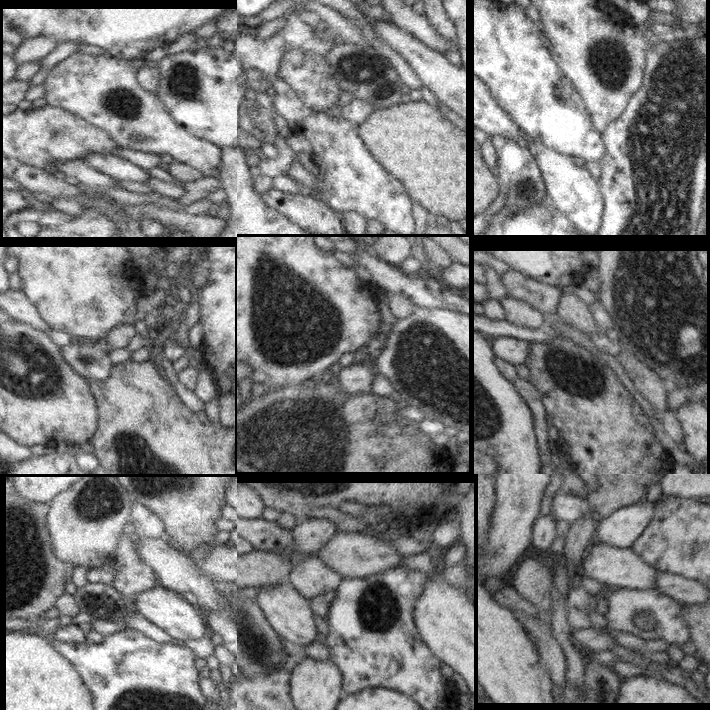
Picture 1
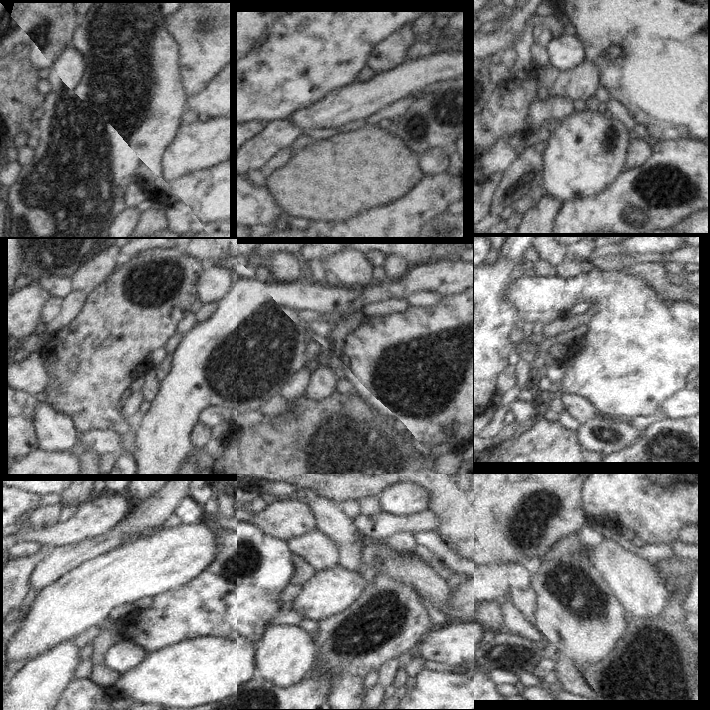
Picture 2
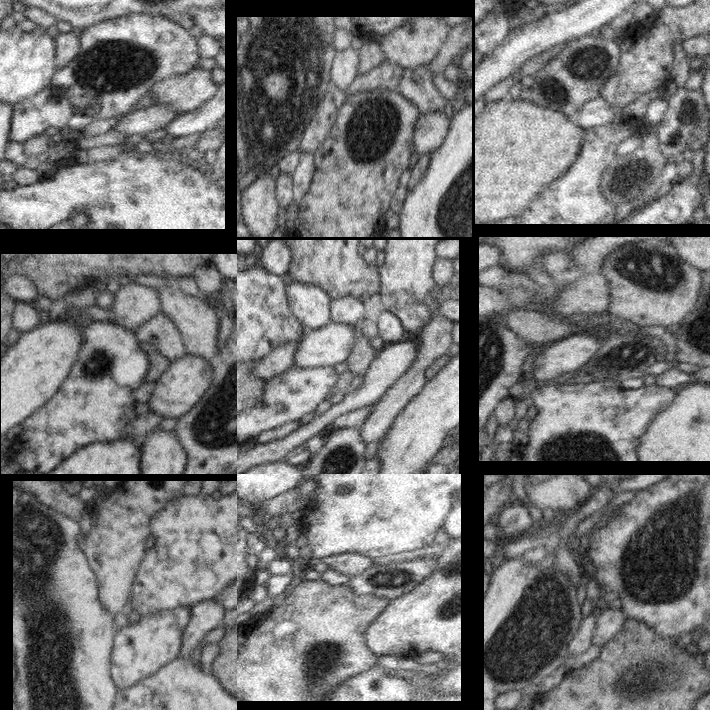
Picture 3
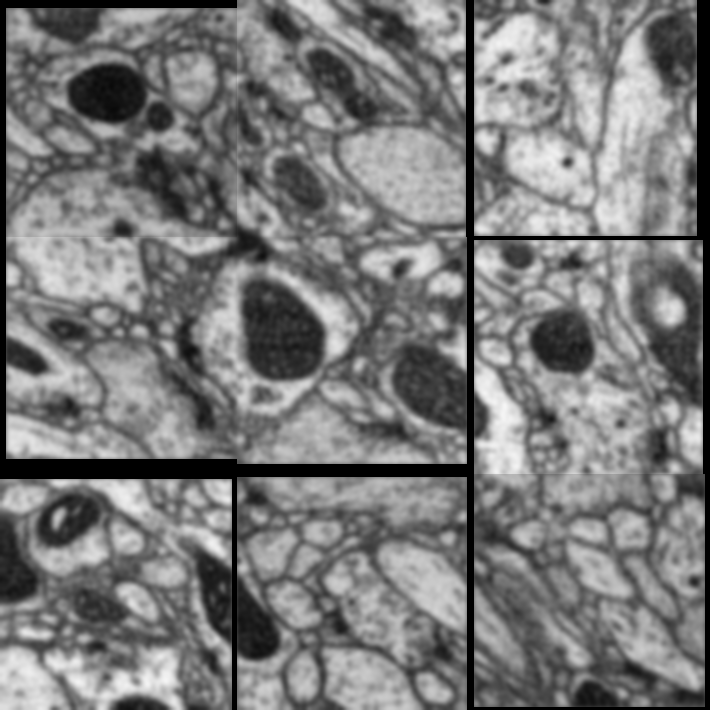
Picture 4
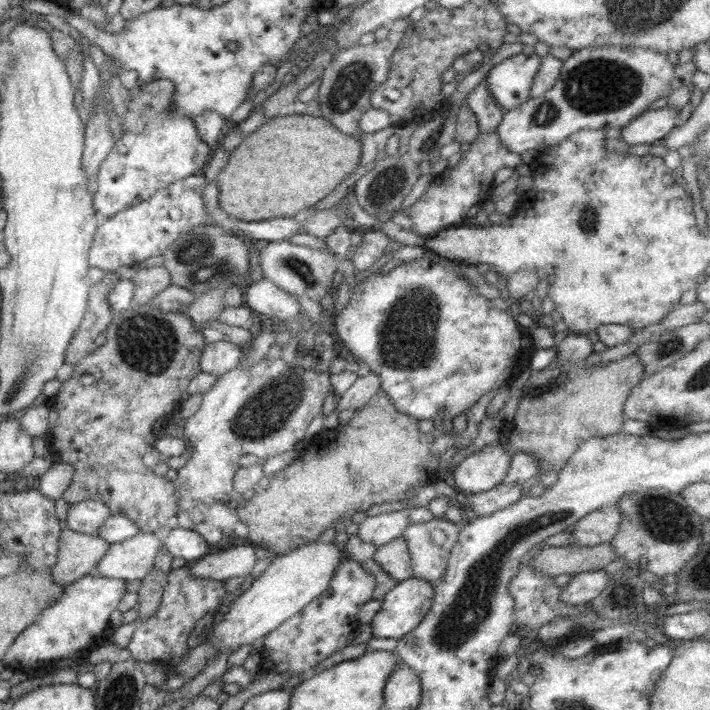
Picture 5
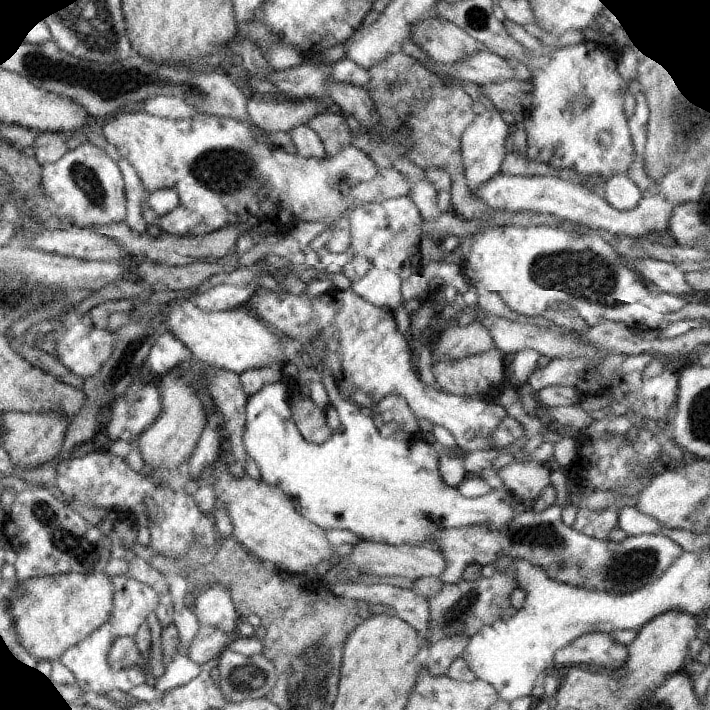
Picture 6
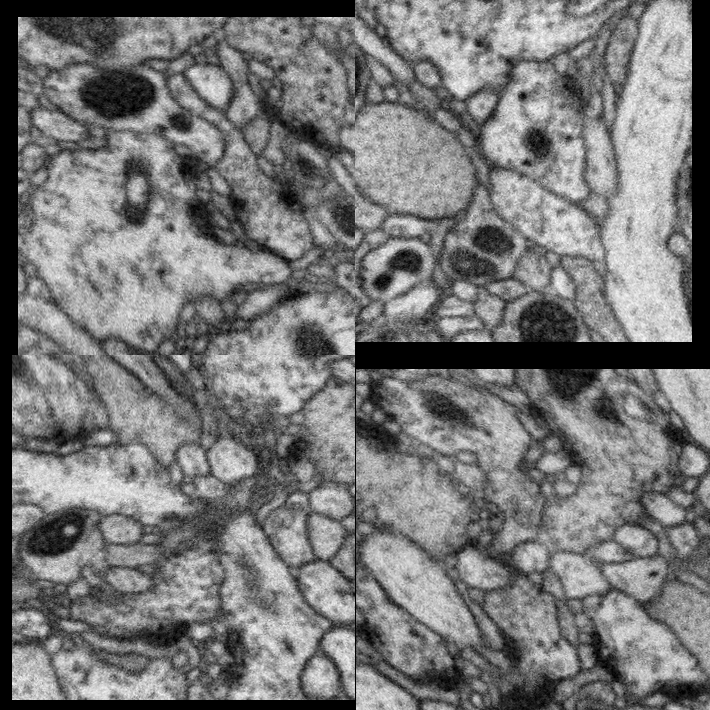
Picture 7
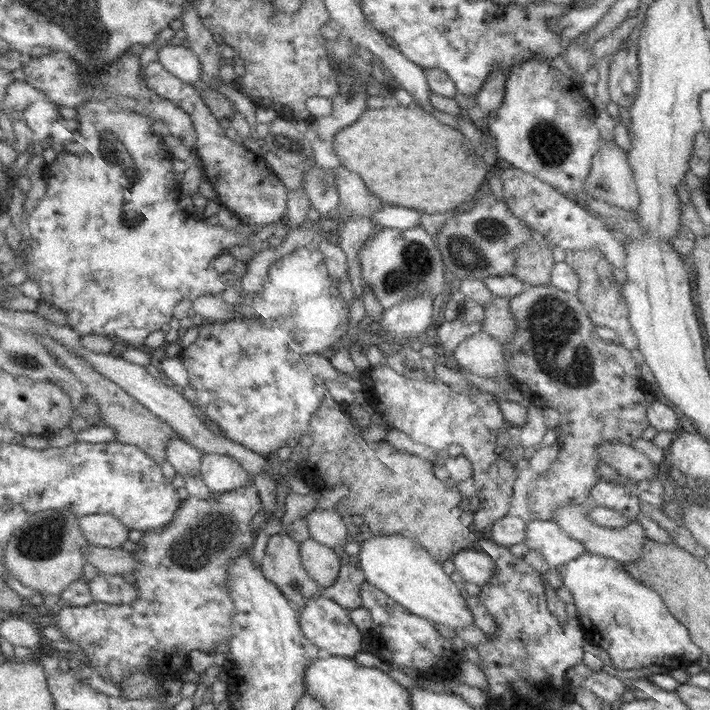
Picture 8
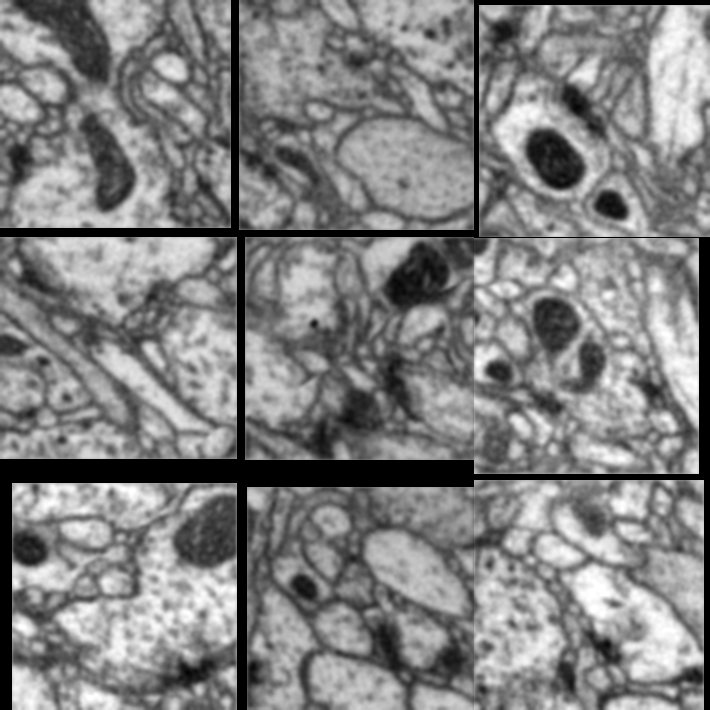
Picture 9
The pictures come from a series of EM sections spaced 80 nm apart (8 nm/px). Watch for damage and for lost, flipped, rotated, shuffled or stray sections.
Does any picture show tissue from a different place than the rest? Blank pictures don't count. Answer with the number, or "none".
6

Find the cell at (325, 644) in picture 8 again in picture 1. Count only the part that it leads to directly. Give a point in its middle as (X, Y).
(290, 615)

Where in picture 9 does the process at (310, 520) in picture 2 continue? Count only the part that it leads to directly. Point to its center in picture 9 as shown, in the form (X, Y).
(334, 522)

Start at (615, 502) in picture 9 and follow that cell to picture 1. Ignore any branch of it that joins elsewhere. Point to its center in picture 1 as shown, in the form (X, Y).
(621, 527)

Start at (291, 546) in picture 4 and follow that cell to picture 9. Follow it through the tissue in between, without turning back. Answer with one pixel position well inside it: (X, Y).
(290, 569)

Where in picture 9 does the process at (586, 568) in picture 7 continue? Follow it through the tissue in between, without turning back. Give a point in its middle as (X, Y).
(548, 547)

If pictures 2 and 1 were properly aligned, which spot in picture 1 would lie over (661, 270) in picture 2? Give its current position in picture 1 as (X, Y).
(82, 185)

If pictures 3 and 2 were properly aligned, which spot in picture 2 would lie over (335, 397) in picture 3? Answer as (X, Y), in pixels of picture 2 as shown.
(33, 524)

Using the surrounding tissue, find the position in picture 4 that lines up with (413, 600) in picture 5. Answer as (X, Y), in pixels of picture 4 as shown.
(290, 601)

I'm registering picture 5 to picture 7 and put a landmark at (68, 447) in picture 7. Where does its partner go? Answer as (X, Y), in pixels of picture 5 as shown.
(664, 432)

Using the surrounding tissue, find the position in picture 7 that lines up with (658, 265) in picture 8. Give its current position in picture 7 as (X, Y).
(644, 263)

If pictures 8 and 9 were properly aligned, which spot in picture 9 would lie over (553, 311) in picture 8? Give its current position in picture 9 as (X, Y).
(561, 317)

